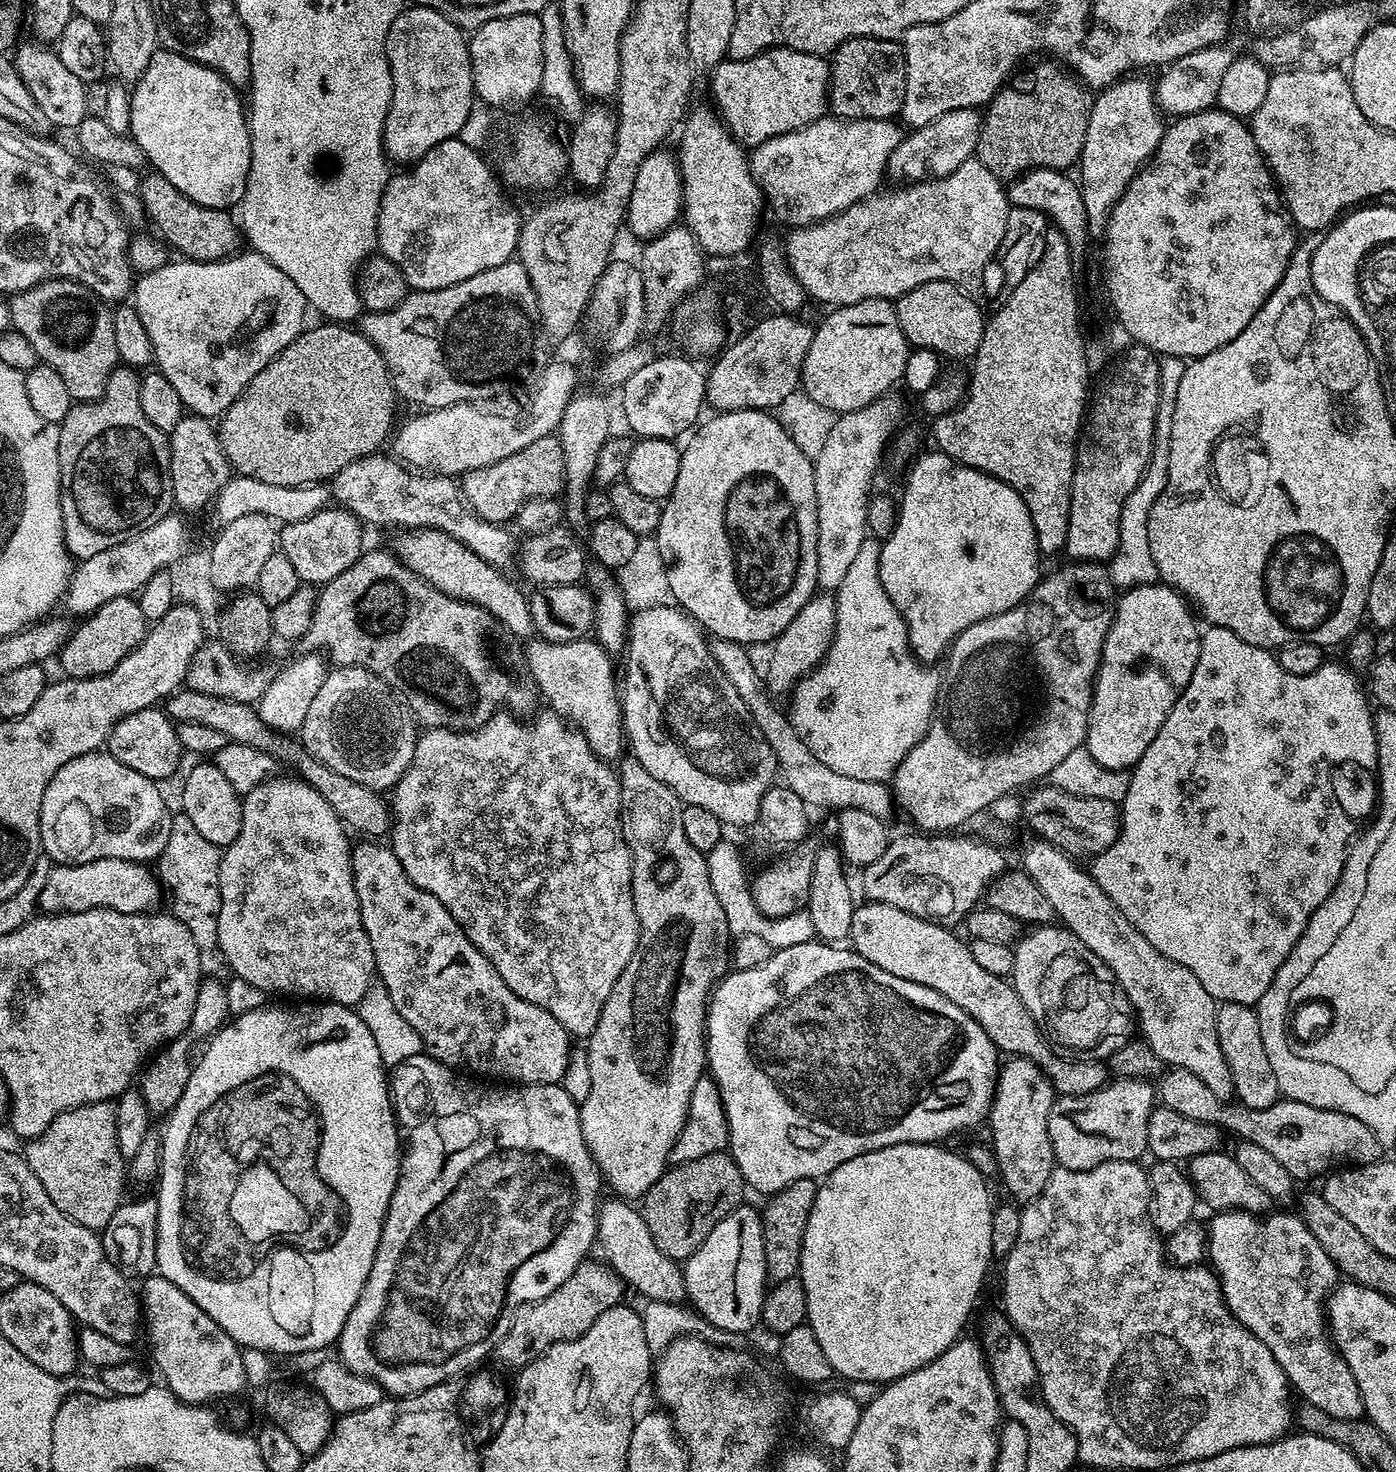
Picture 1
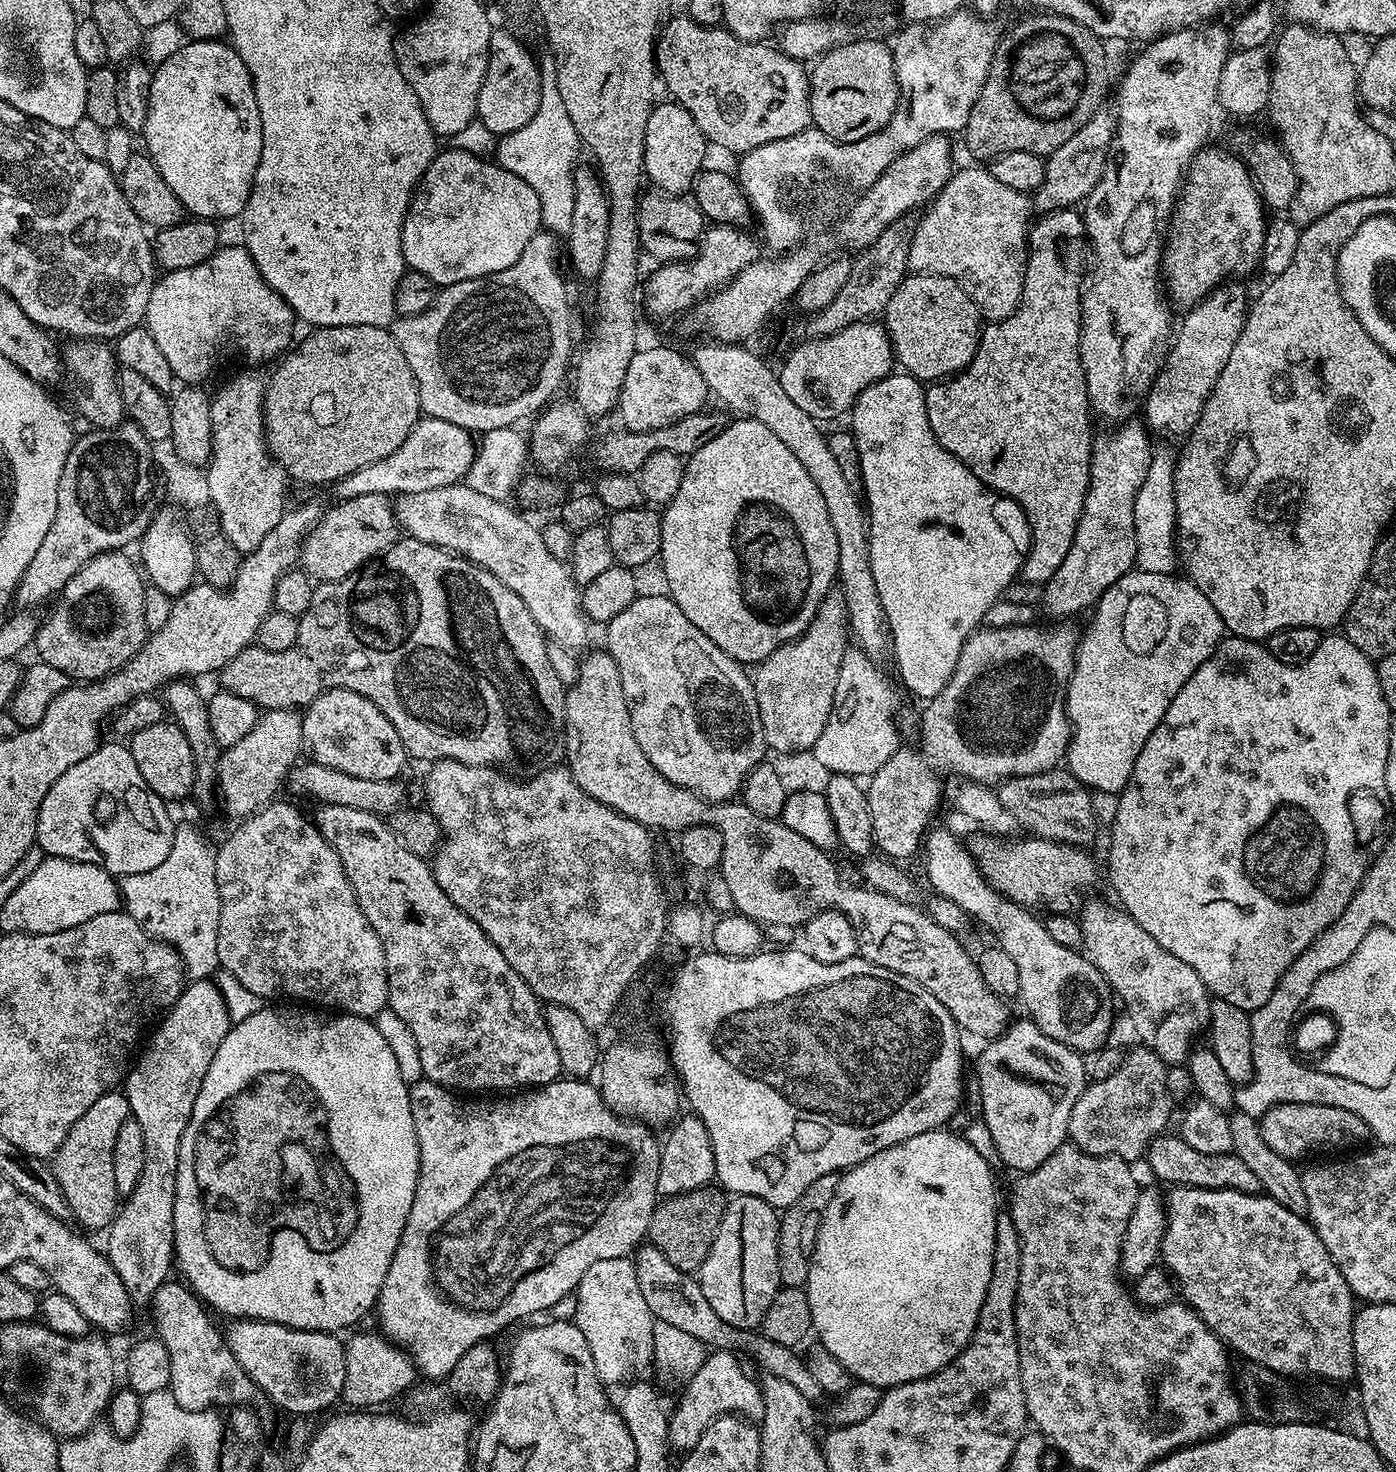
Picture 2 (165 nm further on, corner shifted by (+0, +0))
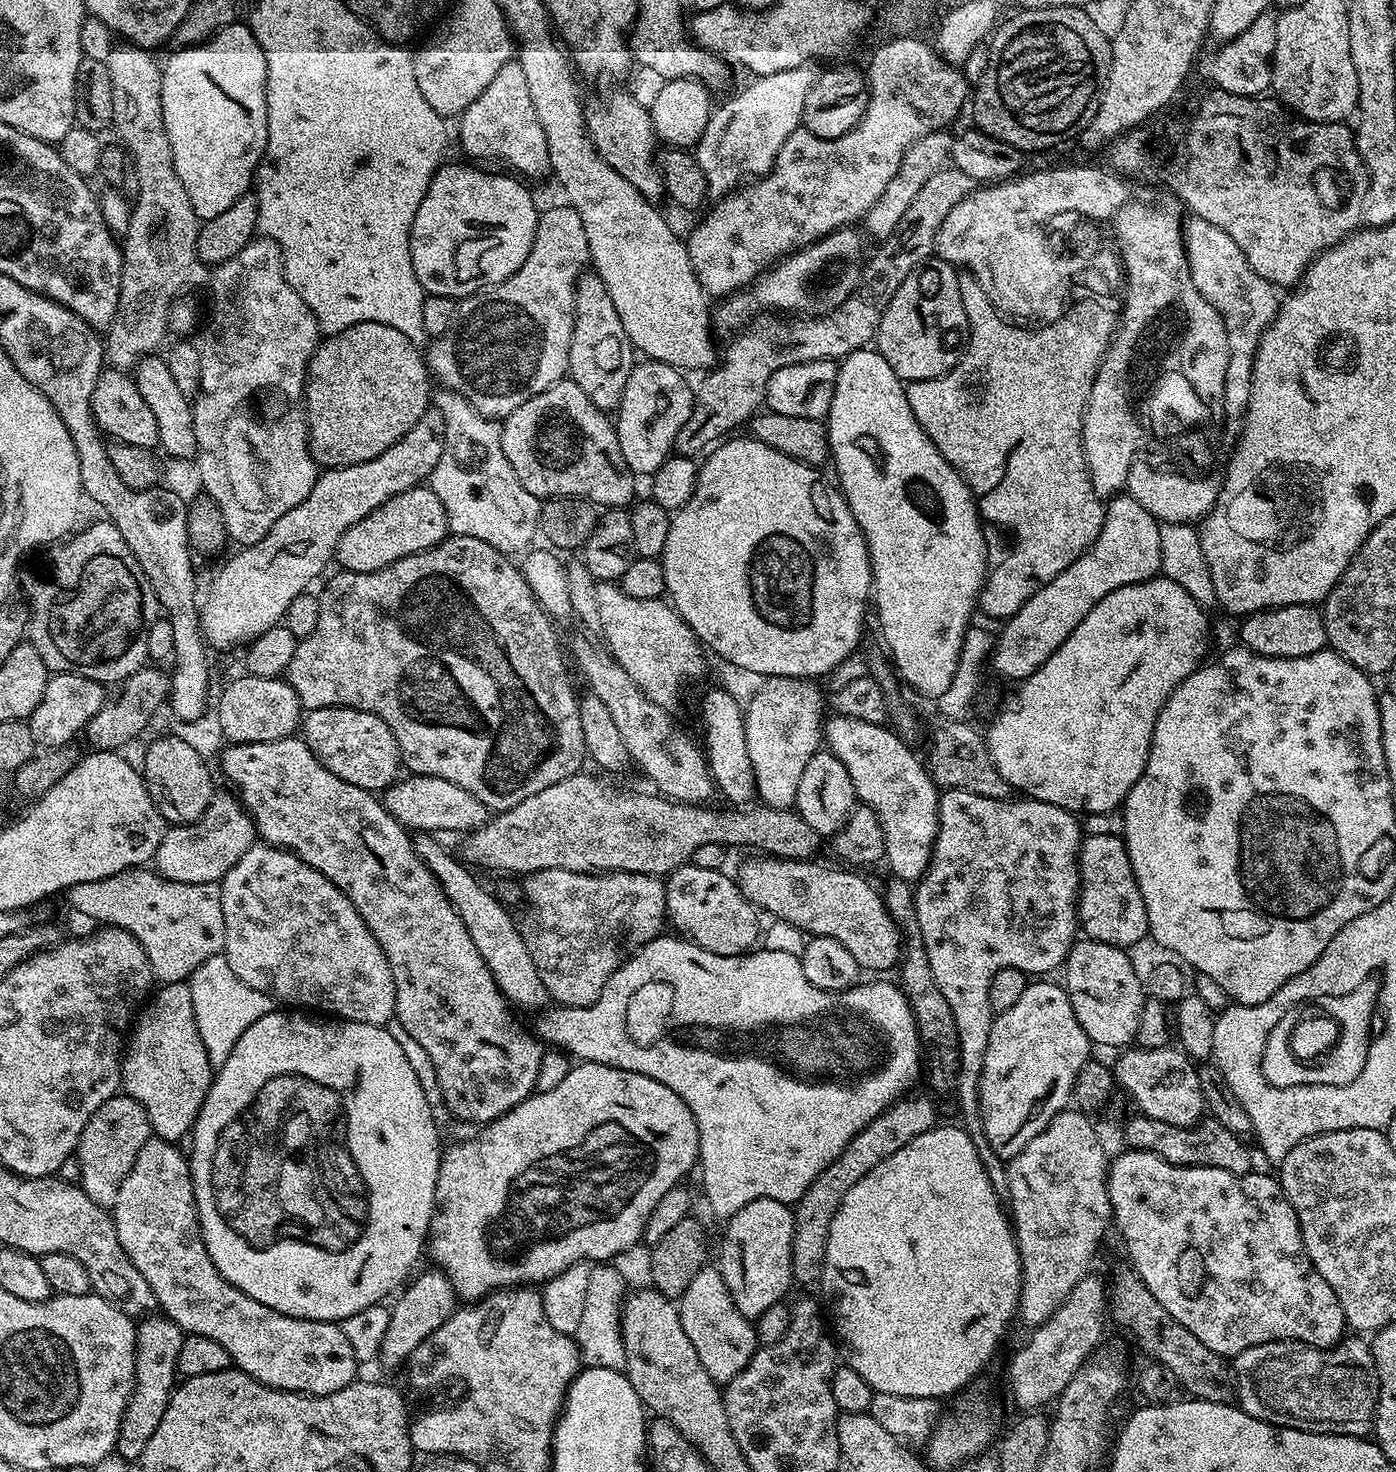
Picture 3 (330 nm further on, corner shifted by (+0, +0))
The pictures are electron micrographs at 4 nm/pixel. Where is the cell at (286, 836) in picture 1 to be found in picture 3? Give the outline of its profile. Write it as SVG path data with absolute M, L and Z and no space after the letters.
M257 842L250 846L250 850L246 850L246 854L242 854L242 858L238 858L238 862L234 862L234 866L230 866L230 870L224 875L223 880L219 881L219 886L221 888L222 915L225 918L225 942L222 954L230 962L230 970L234 970L234 974L238 974L238 978L242 978L242 982L246 982L246 986L254 986L254 990L271 996L273 1001L280 1003L281 1000L284 1003L281 1005L291 1006L296 1010L317 1008L320 1011L317 1013L327 1014L332 1018L384 1026L395 1017L396 991L394 990L394 974L390 974L390 962L386 962L386 954L382 950L382 946L378 946L378 942L372 931L366 926L362 914L358 914L358 910L350 902L350 898L346 898L346 894L342 890L338 890L338 886L334 886L334 882L330 882L330 878L318 874L318 870L314 870L306 862L302 862L302 858L296 856L294 852L288 852L284 848L275 848L273 844Z

